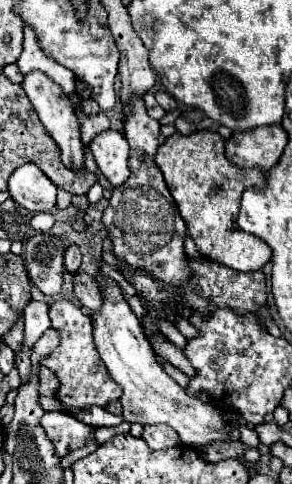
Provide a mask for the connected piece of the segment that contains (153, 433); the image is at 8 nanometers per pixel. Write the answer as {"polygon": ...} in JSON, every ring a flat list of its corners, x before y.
{"polygon":[[166,424,146,425,142,436,153,450,162,450,181,443,177,432]]}

